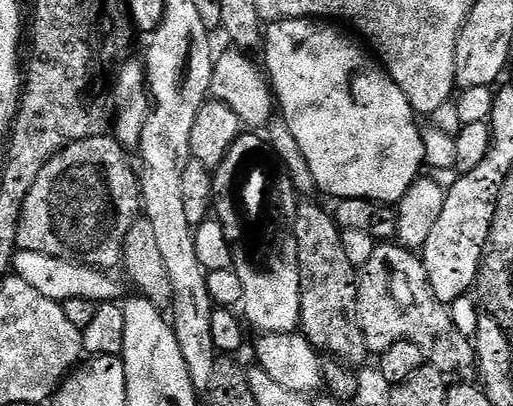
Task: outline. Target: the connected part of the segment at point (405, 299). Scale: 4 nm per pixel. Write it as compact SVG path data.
M381 242L367 263L357 270L359 323L369 354L381 355L398 342L414 342L427 364L445 375L473 372L476 348L454 325L451 310L437 300L423 260L398 243Z

